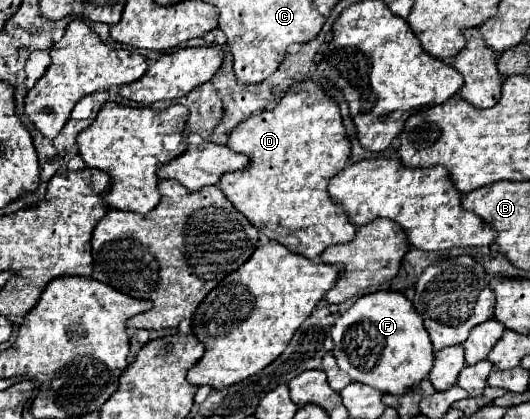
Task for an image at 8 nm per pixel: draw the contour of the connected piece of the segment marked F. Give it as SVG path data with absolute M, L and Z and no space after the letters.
M375 291L359 297L349 311L345 311L335 325L331 327L333 337L333 355L341 371L345 371L353 381L371 385L383 393L403 395L405 391L417 387L421 379L425 379L433 367L433 345L429 343L429 333L423 327L421 315L417 315L413 303L397 291Z

